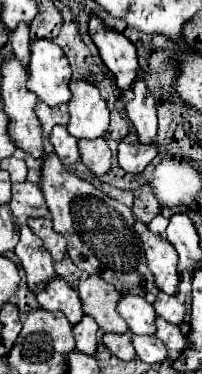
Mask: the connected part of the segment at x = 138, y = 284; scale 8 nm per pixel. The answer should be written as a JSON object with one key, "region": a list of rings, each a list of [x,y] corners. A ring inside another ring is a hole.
{"region":[[[55,153],[43,159],[41,187],[53,227],[67,239],[67,255],[83,275],[101,275],[107,283],[113,283],[119,293],[141,295],[145,301],[155,303],[155,279],[147,267],[139,235],[135,233],[135,215],[131,209],[67,171]]]}

